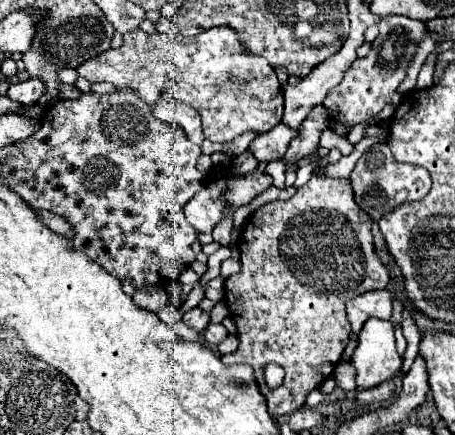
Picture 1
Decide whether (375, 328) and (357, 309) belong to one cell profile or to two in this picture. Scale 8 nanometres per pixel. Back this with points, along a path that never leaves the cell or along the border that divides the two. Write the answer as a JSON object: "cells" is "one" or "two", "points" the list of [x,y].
{"cells":"two","points":[[351,358],[358,346],[358,335],[361,333],[366,321],[369,321],[371,318],[390,320]]}

